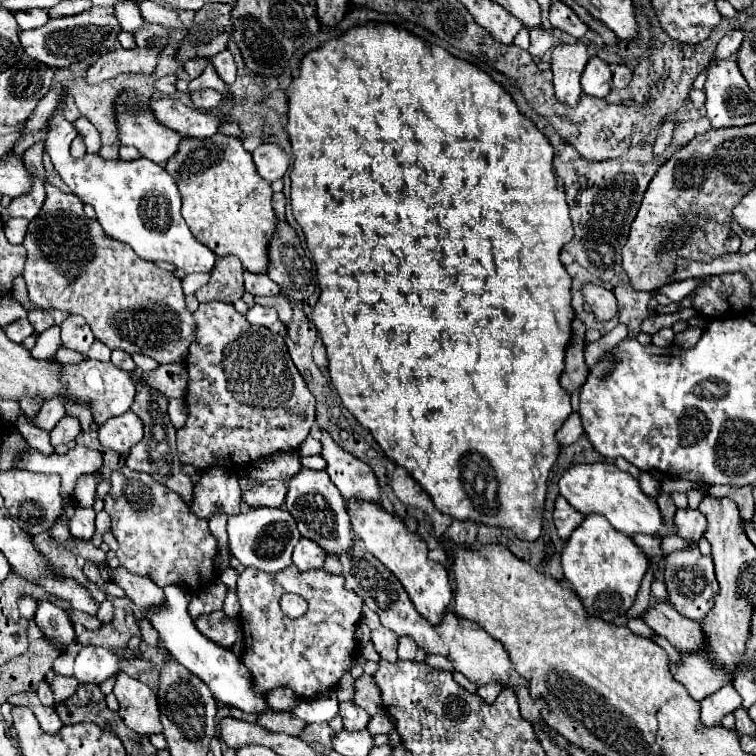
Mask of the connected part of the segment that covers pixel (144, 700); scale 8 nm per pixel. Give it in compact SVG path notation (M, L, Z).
M121 674L115 682L115 696L119 700L119 716L127 728L145 736L159 734L163 730L157 696L147 684Z

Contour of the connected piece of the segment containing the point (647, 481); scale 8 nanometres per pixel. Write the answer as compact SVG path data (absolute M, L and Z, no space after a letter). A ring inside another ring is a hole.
M641 472L641 474L639 474L639 484L641 484L641 488L643 488L649 496L653 496L653 498L657 496L655 490L659 488L659 482L657 482L649 472Z

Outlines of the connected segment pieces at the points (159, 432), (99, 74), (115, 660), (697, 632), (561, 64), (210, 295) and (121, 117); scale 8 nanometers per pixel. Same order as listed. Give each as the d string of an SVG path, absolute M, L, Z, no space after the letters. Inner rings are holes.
M131 372L133 376L133 382L137 386L137 394L135 394L135 402L131 406L131 410L143 420L145 424L145 436L139 444L135 444L135 448L129 450L129 454L125 456L125 464L131 468L131 470L141 470L141 472L147 472L151 474L157 482L161 482L163 486L167 486L169 490L177 492L183 502L187 502L187 506L191 506L191 496L193 496L193 482L191 478L181 470L181 462L179 462L179 456L177 456L177 448L175 448L175 428L169 420L169 414L167 414L167 400L163 396L159 396L155 390L149 390L147 386L141 386L137 382L137 372Z
M145 22L143 28L139 28L139 32L135 32L135 48L131 48L131 50L119 48L109 54L103 54L87 70L87 82L99 84L103 80L115 78L117 74L123 74L123 72L151 76L155 72L159 56L167 44L169 44L169 30L161 24Z
M89 644L89 646L83 646L83 650L75 658L75 678L79 682L101 684L115 672L121 672L123 664L125 660L111 654L107 648Z
M657 602L643 622L647 622L659 636L667 638L679 652L699 652L703 648L703 626L691 618L681 616L665 602Z
M577 40L575 44L559 44L553 48L551 58L551 72L553 72L553 86L559 102L567 106L575 106L581 98L581 72L589 60L587 46Z
M223 256L215 262L209 282L195 292L195 298L199 302L207 302L207 300L235 302L243 296L243 292L245 288L243 288L241 260L237 256Z
M123 90L121 96L115 98L115 120L119 128L119 142L127 146L135 146L143 158L153 160L159 166L165 166L171 156L175 156L177 146L181 142L179 132L171 132L169 128L163 128L155 116L151 116L151 108L147 108L147 100L143 100L137 92L133 90Z

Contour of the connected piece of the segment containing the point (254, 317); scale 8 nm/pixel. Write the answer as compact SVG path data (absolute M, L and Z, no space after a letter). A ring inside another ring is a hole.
M255 304L253 308L249 308L249 312L245 314L247 320L251 324L259 324L259 326L271 326L277 320L277 312L271 306L259 306Z

